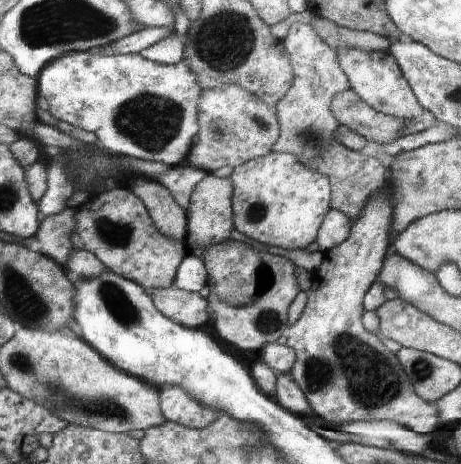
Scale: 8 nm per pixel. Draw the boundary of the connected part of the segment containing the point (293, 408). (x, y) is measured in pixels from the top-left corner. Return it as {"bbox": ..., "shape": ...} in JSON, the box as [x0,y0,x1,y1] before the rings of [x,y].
{"bbox":[273,375,314,418],"shape":[[[277,375],[277,379],[273,400],[279,407],[301,418],[314,413],[305,399],[304,393],[301,392],[290,375]]]}

